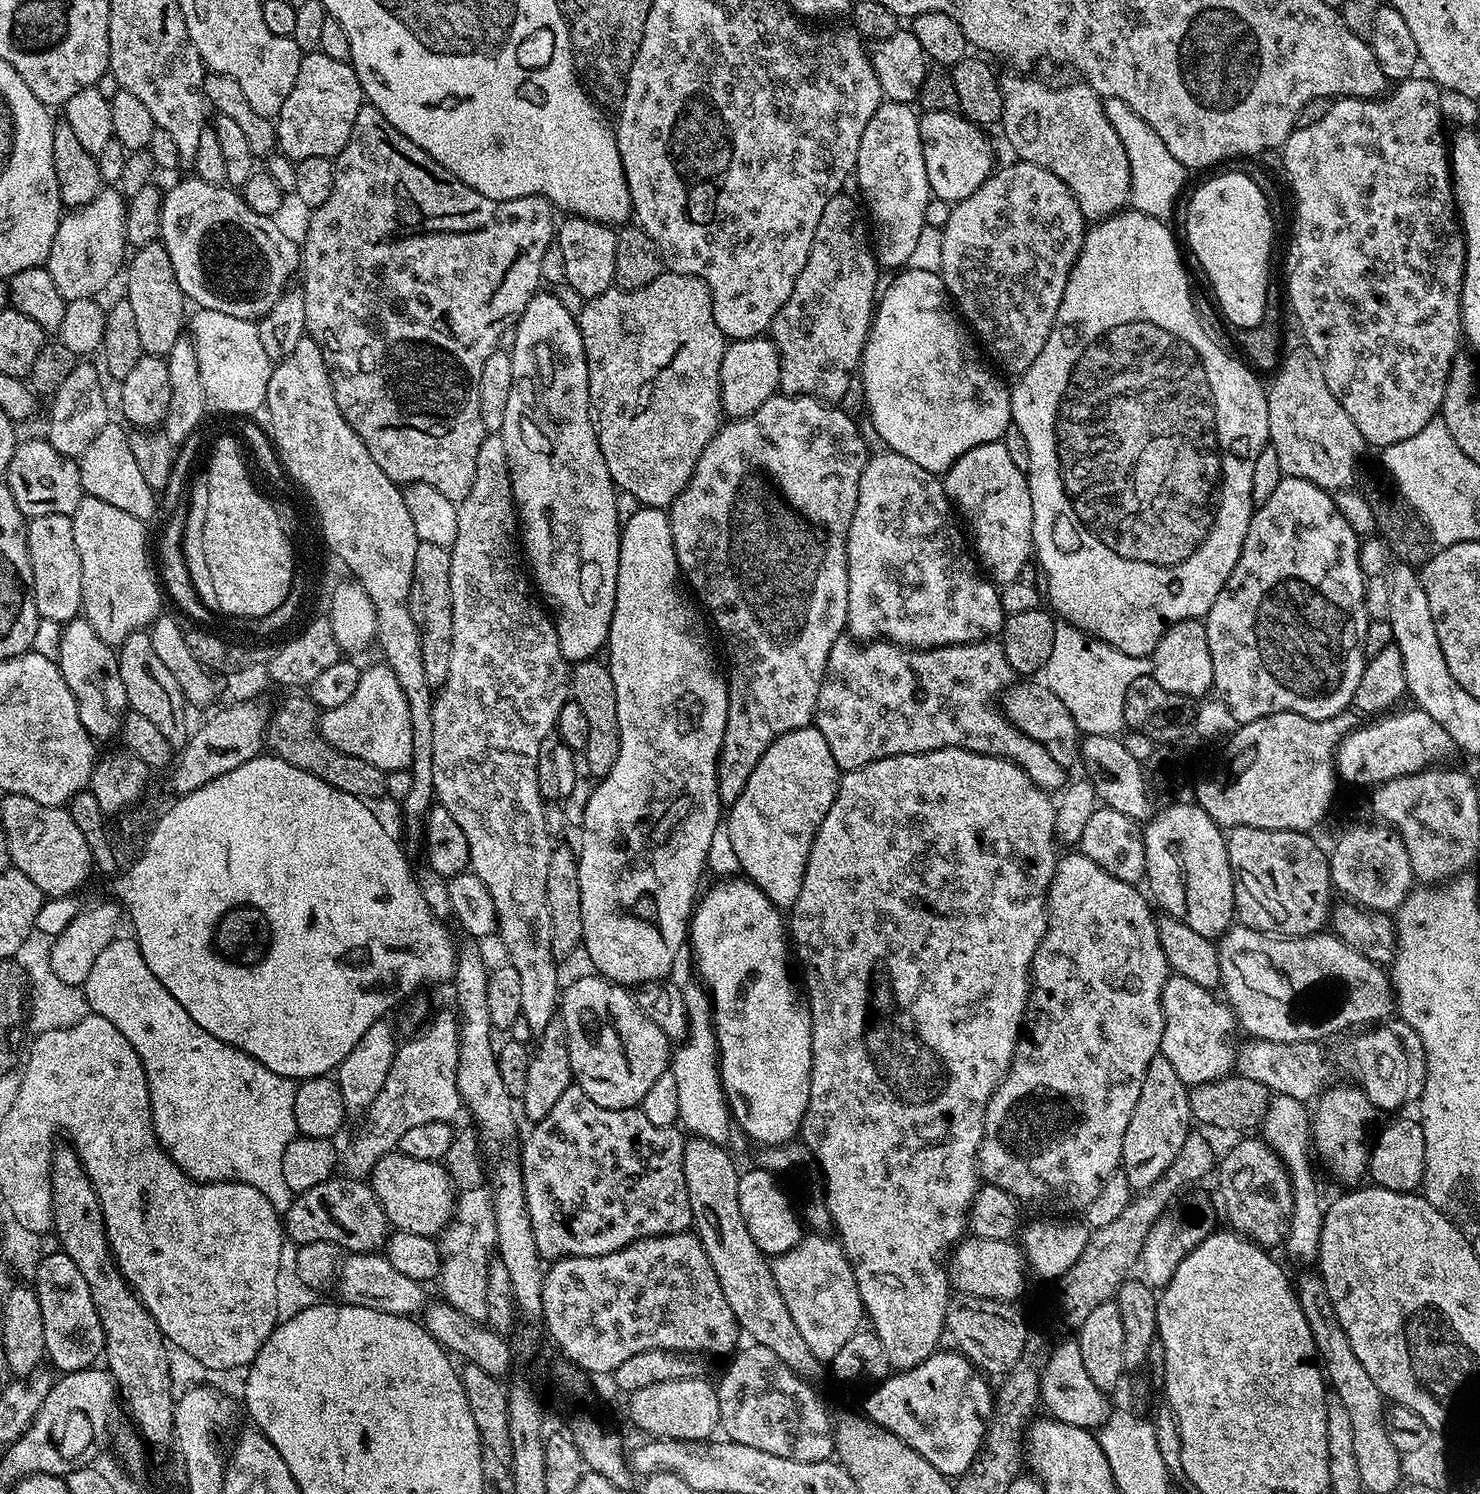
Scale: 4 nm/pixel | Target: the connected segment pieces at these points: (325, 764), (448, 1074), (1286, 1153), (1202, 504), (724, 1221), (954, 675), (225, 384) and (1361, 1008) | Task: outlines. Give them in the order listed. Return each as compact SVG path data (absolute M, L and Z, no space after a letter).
M307 695L289 696L292 697L282 701L277 712L271 713L266 725L267 747L275 755L290 762L290 766L298 766L298 770L306 770L306 774L314 774L314 778L322 778L322 782L342 790L342 794L354 794L354 798L365 802L381 799L386 790L385 772L378 766L370 766L370 762L362 762L362 758L342 754L337 748L327 744L320 736L316 705L308 699Z
M451 1011L448 1012L440 1012L434 1019L427 1025L428 1029L425 1027L423 1031L419 1034L421 1036L413 1035L411 1038L413 1040L408 1040L399 1045L396 1050L396 1057L394 1058L394 1062L390 1066L390 1074L386 1074L386 1082L382 1082L382 1090L378 1090L378 1096L374 1098L374 1102L371 1106L369 1106L368 1111L363 1113L362 1120L364 1120L364 1125L361 1126L360 1129L356 1132L356 1137L352 1140L352 1145L348 1148L348 1153L343 1153L342 1156L342 1168L345 1168L347 1175L351 1177L353 1180L364 1180L365 1178L371 1177L372 1171L374 1170L374 1166L381 1160L383 1156L385 1156L388 1152L393 1151L399 1145L400 1139L402 1138L402 1134L406 1134L406 1130L410 1130L414 1126L423 1126L425 1122L442 1122L443 1120L447 1120L449 1122L455 1121L455 1116L462 1112L462 1101L460 1098L460 1091L458 1090L458 1054L460 1053L460 1026L459 1023L454 1019L453 1013Z
M1273 1095L1265 1112L1264 1119L1258 1125L1259 1135L1278 1154L1283 1162L1292 1183L1294 1194L1294 1210L1290 1218L1290 1234L1286 1241L1288 1256L1300 1266L1308 1264L1320 1255L1320 1239L1322 1238L1322 1222L1324 1221L1325 1201L1320 1201L1320 1188L1316 1185L1316 1176L1312 1173L1314 1156L1310 1151L1310 1112L1305 1101L1295 1100L1289 1096Z
M1125 210L1093 223L1085 231L1082 250L1070 270L1050 338L1046 338L1046 346L1042 346L1038 358L1030 362L1025 372L1019 373L1020 381L1010 388L1012 424L1022 430L1022 438L1026 438L1030 450L1026 475L1032 503L1032 546L1039 571L1048 575L1047 603L1048 600L1052 603L1051 611L1063 623L1073 624L1131 656L1151 657L1171 624L1200 620L1214 606L1214 598L1226 586L1226 578L1230 578L1238 554L1242 554L1242 542L1254 511L1254 462L1258 462L1258 454L1270 444L1265 385L1260 385L1261 377L1243 359L1232 357L1222 345L1215 344L1204 329L1188 289L1188 272L1180 261L1180 248L1168 227L1165 221L1155 220L1153 216Z
M699 1138L689 1139L684 1145L686 1194L690 1194L694 1231L706 1250L706 1258L710 1258L710 1266L714 1266L714 1274L718 1274L718 1286L722 1286L722 1294L726 1294L730 1310L734 1310L734 1318L740 1323L741 1333L751 1343L766 1346L766 1350L778 1354L778 1358L782 1358L782 1362L786 1362L786 1366L790 1366L790 1370L794 1370L794 1374L798 1374L803 1380L816 1382L826 1372L825 1365L813 1354L810 1346L806 1346L798 1326L794 1326L794 1318L790 1318L790 1310L786 1310L786 1302L778 1291L778 1282L774 1282L769 1257L758 1250L754 1238L750 1238L750 1230L746 1230L746 1218L742 1218L742 1206L738 1206L740 1172L726 1149L721 1144Z
M842 634L833 642L826 662L824 681L818 690L814 726L822 738L826 738L826 746L830 746L830 755L841 773L853 772L870 762L891 756L961 748L1014 762L1039 788L1063 789L1066 770L1054 762L1054 754L1050 754L1042 742L1026 738L1026 734L1004 716L998 697L1013 683L1014 673L1010 662L1006 662L1004 645L996 638L973 644L947 644L941 648L905 648L885 639L861 644Z
M196 308L193 313L186 328L197 350L198 369L207 407L212 412L233 412L236 418L254 414L250 412L256 412L259 408L261 411L265 407L264 399L270 386L274 361L262 347L256 324L246 318L222 314L218 310Z
M1237 923L1228 929L1218 940L1218 966L1222 966L1222 978L1220 988L1222 989L1223 999L1229 1008L1236 1013L1236 1018L1241 1029L1248 1031L1249 1037L1257 1040L1269 1040L1270 1042L1306 1042L1315 1040L1317 1042L1327 1041L1327 1036L1332 1036L1335 1032L1344 1032L1347 1028L1352 1028L1355 1024L1360 1026L1372 1026L1377 1022L1384 1022L1393 1015L1394 1012L1394 993L1390 983L1390 976L1381 965L1370 962L1370 958L1362 958L1358 950L1346 946L1331 931L1316 932L1313 936L1293 936L1285 938L1275 934L1259 932L1246 925Z

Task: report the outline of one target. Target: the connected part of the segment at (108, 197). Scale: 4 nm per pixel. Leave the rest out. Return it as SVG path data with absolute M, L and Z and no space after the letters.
M105 187L86 206L61 215L46 267L65 302L99 297L99 292L115 278L116 271L119 268L121 271L125 263L124 248L129 247L126 238L126 200L115 187L112 188Z

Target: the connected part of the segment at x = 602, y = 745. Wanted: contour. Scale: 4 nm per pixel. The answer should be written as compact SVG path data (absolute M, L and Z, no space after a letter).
M603 659L578 660L570 668L570 699L578 702L582 715L590 725L590 739L586 742L582 760L588 763L596 778L610 774L610 766L618 762L620 731L618 730L618 702L614 694L614 678Z

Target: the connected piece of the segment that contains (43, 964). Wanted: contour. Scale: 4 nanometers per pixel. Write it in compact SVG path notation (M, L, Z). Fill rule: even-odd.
M33 930L25 942L19 947L14 957L16 964L22 966L23 972L28 976L28 1013L27 1027L32 1033L39 1034L46 1030L65 1029L78 1023L82 1017L89 1015L88 1000L81 987L68 985L58 979L50 966L50 954L54 938Z

